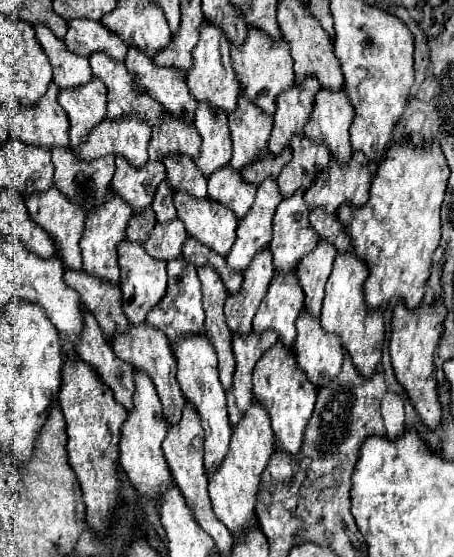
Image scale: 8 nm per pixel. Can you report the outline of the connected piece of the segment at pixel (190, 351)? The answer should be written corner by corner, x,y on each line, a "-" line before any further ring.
205,333
199,337
183,337
183,341
177,341
171,345
173,355
177,359
177,381
181,385
181,391
187,401
195,405
199,411
203,429
205,429
205,469
211,473
227,455
229,439
231,439
231,423
227,413
227,399
225,389
219,381
217,373
217,361
215,361
215,349
211,349
211,341
207,341

